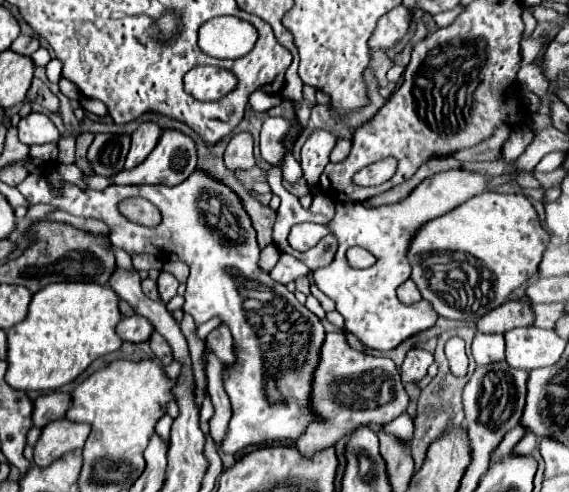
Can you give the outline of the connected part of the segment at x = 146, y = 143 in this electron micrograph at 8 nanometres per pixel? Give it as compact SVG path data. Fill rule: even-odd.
M150 121L142 123L138 127L138 131L132 135L132 147L126 157L124 169L132 169L132 167L140 165L150 155L150 151L156 147L158 137L160 137L160 129L156 123L150 123Z

